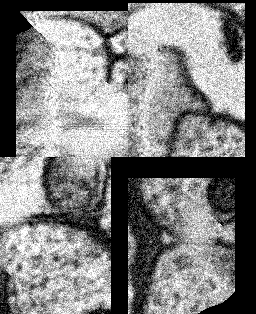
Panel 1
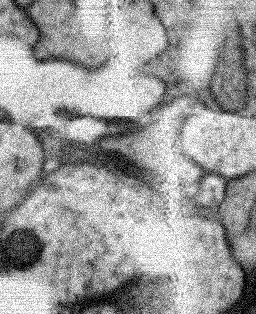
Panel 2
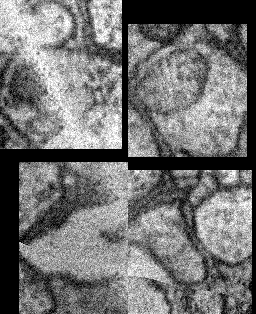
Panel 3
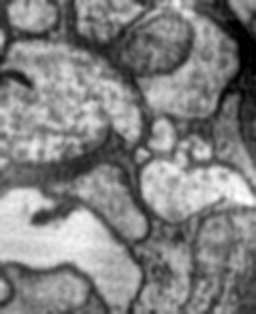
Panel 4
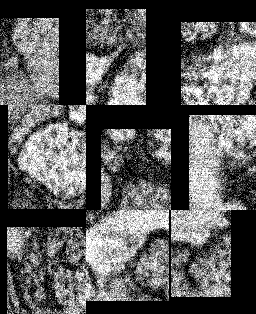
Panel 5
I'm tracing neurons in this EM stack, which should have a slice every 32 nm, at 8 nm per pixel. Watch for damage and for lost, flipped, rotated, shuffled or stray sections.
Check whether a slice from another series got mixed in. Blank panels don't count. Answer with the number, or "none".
none

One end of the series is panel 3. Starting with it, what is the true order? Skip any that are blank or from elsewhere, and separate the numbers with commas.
3, 4, 1, 2, 5

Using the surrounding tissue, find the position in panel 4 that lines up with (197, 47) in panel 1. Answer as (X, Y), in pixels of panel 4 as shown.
(64, 247)

